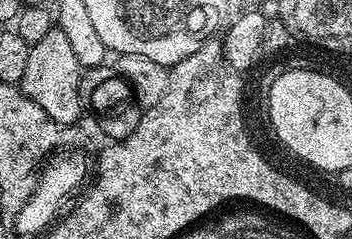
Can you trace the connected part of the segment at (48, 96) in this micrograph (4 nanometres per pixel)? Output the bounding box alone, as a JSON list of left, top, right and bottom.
[21,27,85,126]

